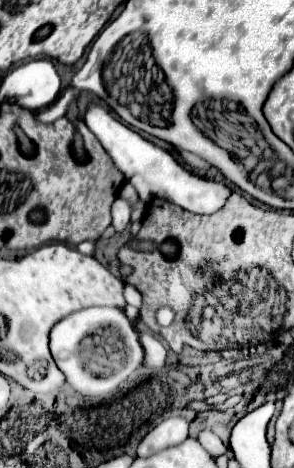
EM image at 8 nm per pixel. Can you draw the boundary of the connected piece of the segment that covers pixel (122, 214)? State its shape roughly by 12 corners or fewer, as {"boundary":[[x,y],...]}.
{"boundary":[[117,197],[113,203],[113,227],[119,233],[129,225],[133,205]]}

